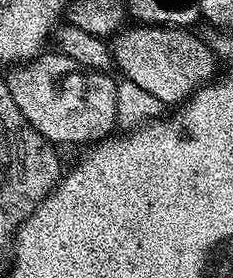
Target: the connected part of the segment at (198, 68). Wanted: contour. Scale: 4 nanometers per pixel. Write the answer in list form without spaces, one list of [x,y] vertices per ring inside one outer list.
[[[135,23],[134,28],[130,27],[123,27],[122,31],[113,37],[114,68],[117,71],[122,71],[121,75],[125,79],[131,80],[143,90],[148,90],[153,97],[158,98],[165,106],[181,105],[198,88],[203,88],[205,84],[211,83],[215,79],[215,49],[209,48],[199,33],[197,36],[197,31],[189,28],[165,28],[155,24],[140,23]]]

